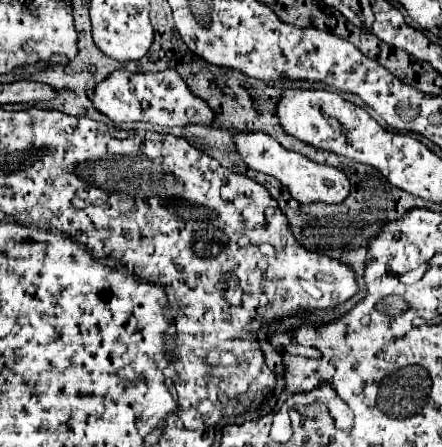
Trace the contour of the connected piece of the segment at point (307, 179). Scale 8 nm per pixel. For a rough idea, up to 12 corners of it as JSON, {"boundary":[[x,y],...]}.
{"boundary":[[229,131],[253,171],[293,199],[341,203],[347,175],[263,131]]}

